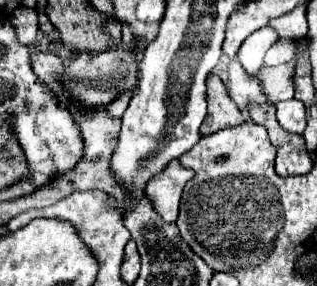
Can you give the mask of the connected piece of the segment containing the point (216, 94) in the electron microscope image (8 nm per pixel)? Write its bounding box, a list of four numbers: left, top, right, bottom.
[203,76,245,134]

